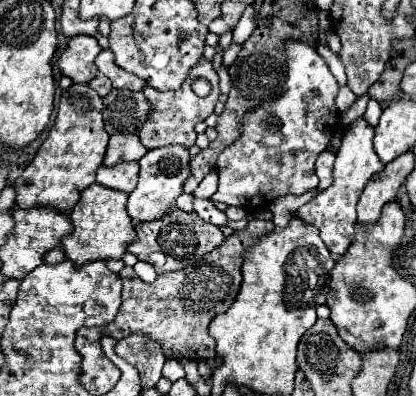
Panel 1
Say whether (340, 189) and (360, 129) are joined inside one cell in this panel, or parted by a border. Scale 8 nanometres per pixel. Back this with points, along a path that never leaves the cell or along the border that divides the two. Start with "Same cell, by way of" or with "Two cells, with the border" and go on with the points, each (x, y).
Same cell, by way of (340, 187), (355, 176)

